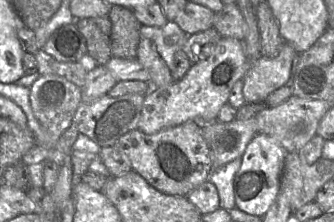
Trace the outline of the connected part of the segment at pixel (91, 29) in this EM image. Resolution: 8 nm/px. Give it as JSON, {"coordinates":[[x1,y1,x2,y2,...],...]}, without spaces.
{"coordinates":[[109,16,85,18,75,21,85,39,87,52,98,65,106,65,111,54,111,21]]}

